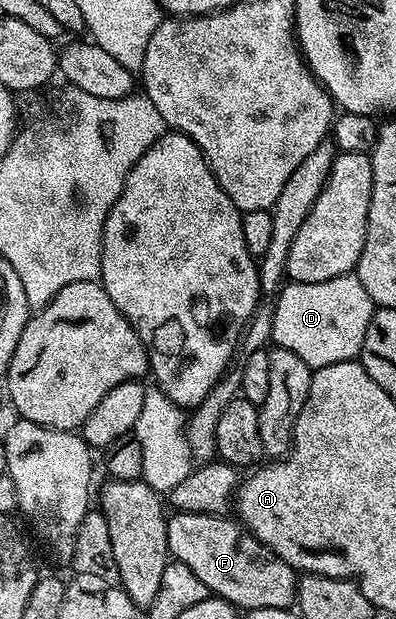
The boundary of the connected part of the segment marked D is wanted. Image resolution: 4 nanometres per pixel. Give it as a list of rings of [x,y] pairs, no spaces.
[[[345,273],[324,283],[283,284],[274,302],[274,322],[270,332],[273,344],[300,355],[310,370],[332,363],[355,360],[362,352],[364,331],[375,311],[375,303],[364,291],[364,283],[354,273]]]

